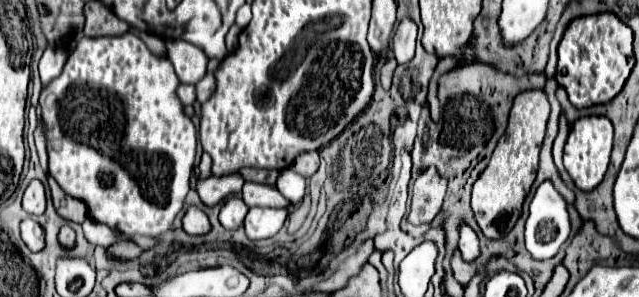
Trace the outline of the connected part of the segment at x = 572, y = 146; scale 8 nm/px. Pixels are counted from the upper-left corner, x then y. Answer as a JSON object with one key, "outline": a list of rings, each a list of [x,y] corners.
{"outline":[[[582,117],[572,123],[564,147],[564,167],[582,191],[592,191],[604,177],[612,151],[612,123],[608,117]]]}

